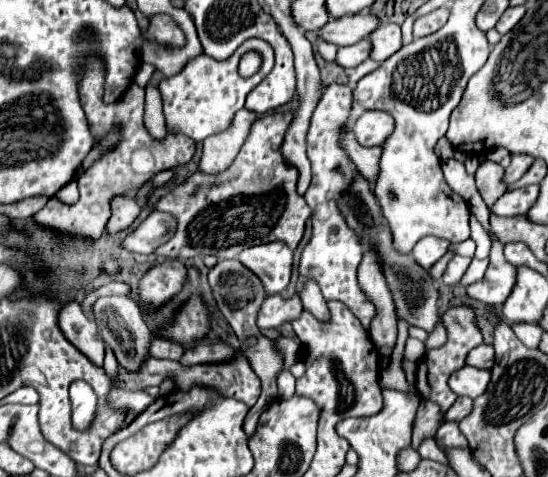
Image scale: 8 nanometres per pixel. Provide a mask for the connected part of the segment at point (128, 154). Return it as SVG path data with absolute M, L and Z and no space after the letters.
M89 55L79 71L79 99L85 109L89 129L95 137L95 147L101 145L101 141L111 131L123 131L123 143L119 147L111 147L105 155L101 155L81 177L79 177L79 201L69 205L59 201L57 197L51 197L47 205L35 213L35 221L47 227L55 227L65 233L77 233L85 237L99 237L105 231L107 219L109 219L109 201L115 195L121 195L129 189L141 187L145 181L149 181L155 173L163 169L173 169L181 163L187 163L195 153L195 143L189 137L183 135L167 135L165 141L155 141L145 125L143 125L143 105L145 105L145 89L141 89L137 83L131 83L131 87L123 93L123 97L117 103L105 105L102 99L105 83L105 69L99 55Z

